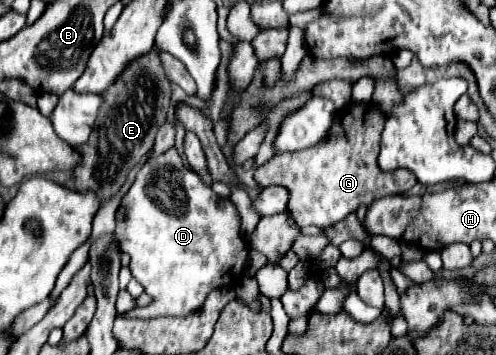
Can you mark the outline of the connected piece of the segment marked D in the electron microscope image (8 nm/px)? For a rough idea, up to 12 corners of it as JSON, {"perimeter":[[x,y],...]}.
{"perimeter":[[176,148],[116,226],[152,296],[118,318],[194,314],[246,272],[240,214]]}

